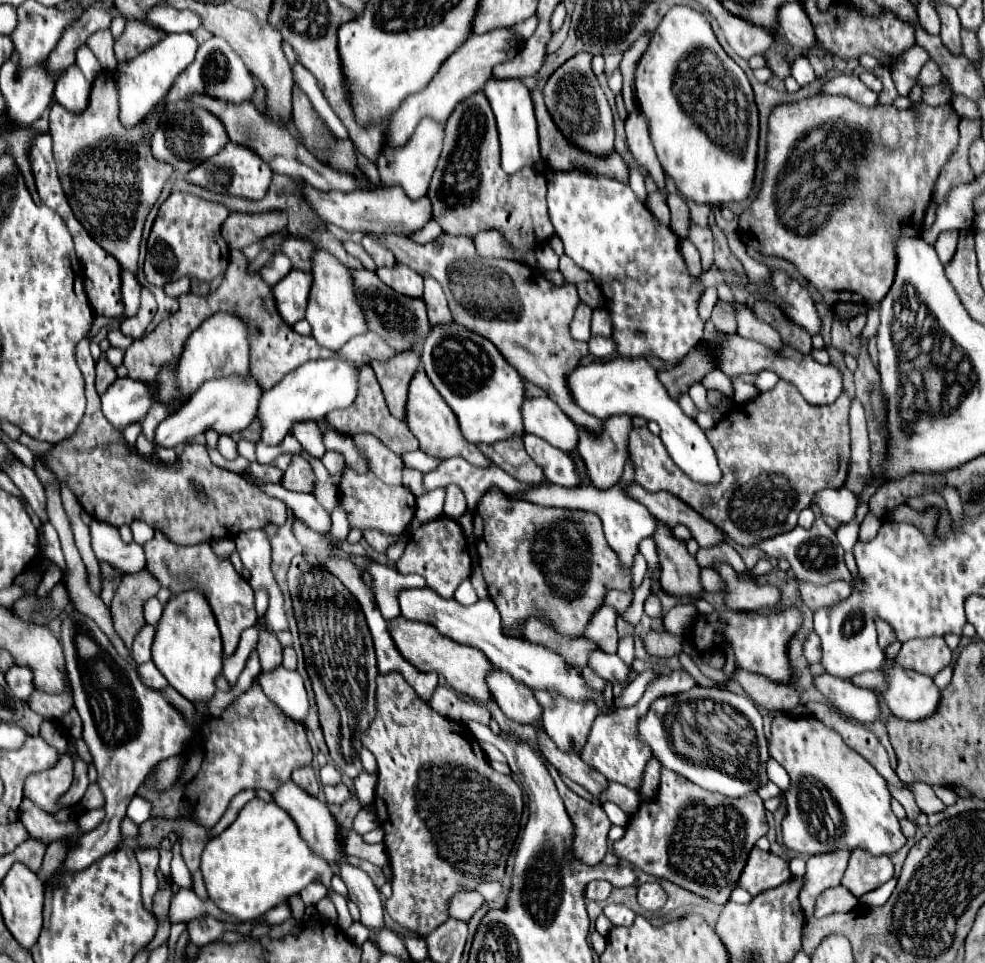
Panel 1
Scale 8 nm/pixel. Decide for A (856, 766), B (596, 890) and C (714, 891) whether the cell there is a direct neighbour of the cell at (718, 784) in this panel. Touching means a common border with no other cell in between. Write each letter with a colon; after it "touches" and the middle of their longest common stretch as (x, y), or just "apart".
A: touches (768, 750)
B: apart
C: touches (705, 788)

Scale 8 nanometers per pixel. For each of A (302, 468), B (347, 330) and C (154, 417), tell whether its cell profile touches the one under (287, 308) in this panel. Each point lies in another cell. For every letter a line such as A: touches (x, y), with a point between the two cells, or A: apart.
A: apart
B: touches (308, 294)
C: apart

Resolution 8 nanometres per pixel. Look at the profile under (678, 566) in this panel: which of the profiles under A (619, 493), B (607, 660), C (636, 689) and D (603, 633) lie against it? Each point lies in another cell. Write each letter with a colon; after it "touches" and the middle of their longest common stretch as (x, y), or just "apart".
A: touches (655, 528)
B: apart
C: apart
D: apart

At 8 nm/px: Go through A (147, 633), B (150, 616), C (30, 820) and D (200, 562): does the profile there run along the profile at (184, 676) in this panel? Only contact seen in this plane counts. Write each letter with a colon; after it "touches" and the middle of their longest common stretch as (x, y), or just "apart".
A: touches (152, 642)
B: touches (161, 615)
C: apart
D: touches (210, 610)

